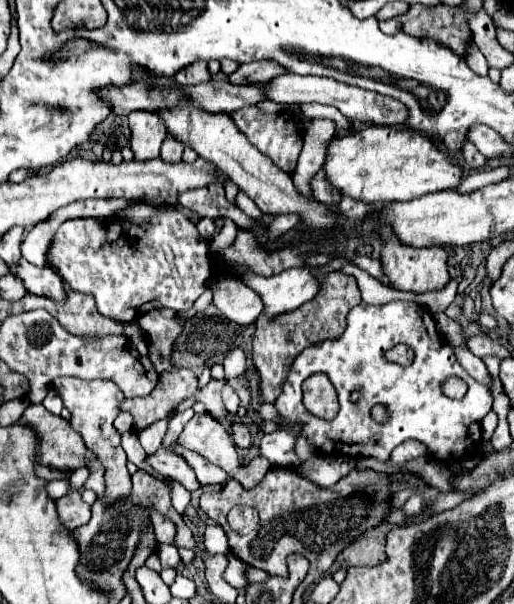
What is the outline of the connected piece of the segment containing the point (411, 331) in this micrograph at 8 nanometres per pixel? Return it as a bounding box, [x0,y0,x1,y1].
[259,300,491,468]

